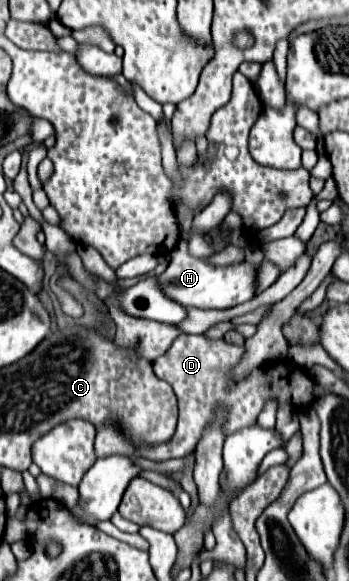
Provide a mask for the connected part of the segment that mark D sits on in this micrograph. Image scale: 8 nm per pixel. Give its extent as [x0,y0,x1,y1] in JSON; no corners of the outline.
[138,334,318,460]

